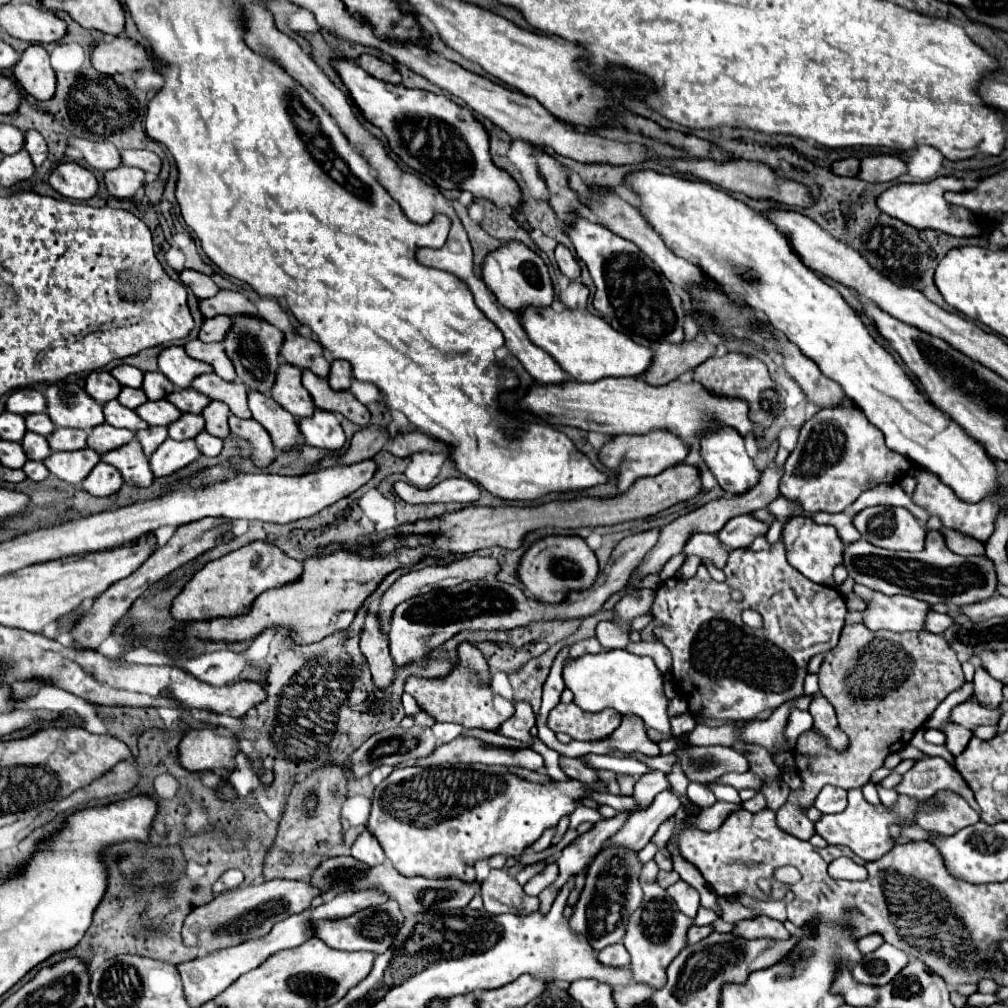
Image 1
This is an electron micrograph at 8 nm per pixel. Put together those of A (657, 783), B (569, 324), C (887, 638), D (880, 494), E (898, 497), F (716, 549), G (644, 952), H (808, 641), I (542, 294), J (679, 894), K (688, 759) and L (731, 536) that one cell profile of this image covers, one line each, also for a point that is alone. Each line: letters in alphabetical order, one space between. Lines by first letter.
A
B
C
D E
F
G
H
I
J
K
L

